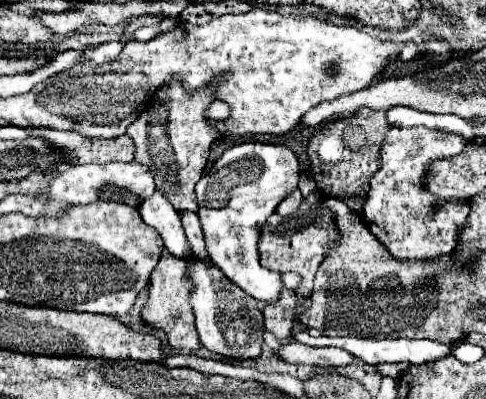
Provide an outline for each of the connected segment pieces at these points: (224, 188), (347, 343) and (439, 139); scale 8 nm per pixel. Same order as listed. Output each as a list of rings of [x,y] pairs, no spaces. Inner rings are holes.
[[[248,141],[248,143],[234,145],[228,151],[224,151],[224,155],[214,163],[214,167],[196,183],[196,195],[198,195],[198,207],[200,207],[198,217],[200,217],[208,257],[224,271],[224,275],[232,283],[236,283],[256,301],[270,303],[270,301],[278,301],[280,297],[280,291],[282,291],[280,273],[268,271],[260,265],[260,255],[258,255],[256,245],[260,239],[262,225],[276,211],[276,207],[298,187],[298,177],[300,177],[298,159],[290,147]]]
[[[300,331],[292,337],[298,343],[306,343],[306,345],[314,345],[314,347],[338,347],[338,349],[346,349],[348,353],[364,359],[366,363],[398,363],[398,361],[408,361],[412,365],[422,365],[428,361],[436,361],[444,355],[448,355],[448,345],[438,343],[438,341],[430,341],[430,339],[358,339],[358,337],[312,337],[306,331]]]
[[[426,127],[388,129],[380,149],[380,169],[370,181],[362,217],[368,229],[394,257],[436,259],[440,255],[450,255],[456,249],[458,235],[466,227],[470,215],[470,205],[468,201],[448,201],[444,209],[432,213],[432,205],[438,199],[424,193],[424,173],[432,161],[458,155],[464,145],[466,141],[458,135],[430,131]]]

